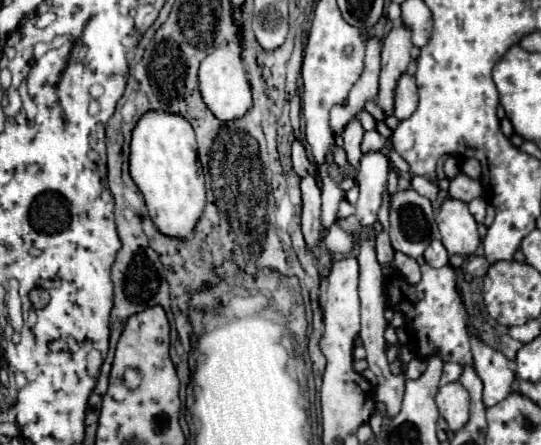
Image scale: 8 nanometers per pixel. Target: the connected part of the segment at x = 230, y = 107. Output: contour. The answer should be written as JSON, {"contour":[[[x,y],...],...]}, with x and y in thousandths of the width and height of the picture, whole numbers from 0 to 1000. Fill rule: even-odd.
{"contour":[[[403,106],[370,142],[366,196],[370,196],[370,213],[381,231],[381,240],[414,276],[451,263],[451,254],[462,245],[466,218],[462,218],[462,191],[455,178],[455,151],[451,151],[451,137],[444,133],[444,124],[429,110],[410,115],[410,106]]]}

